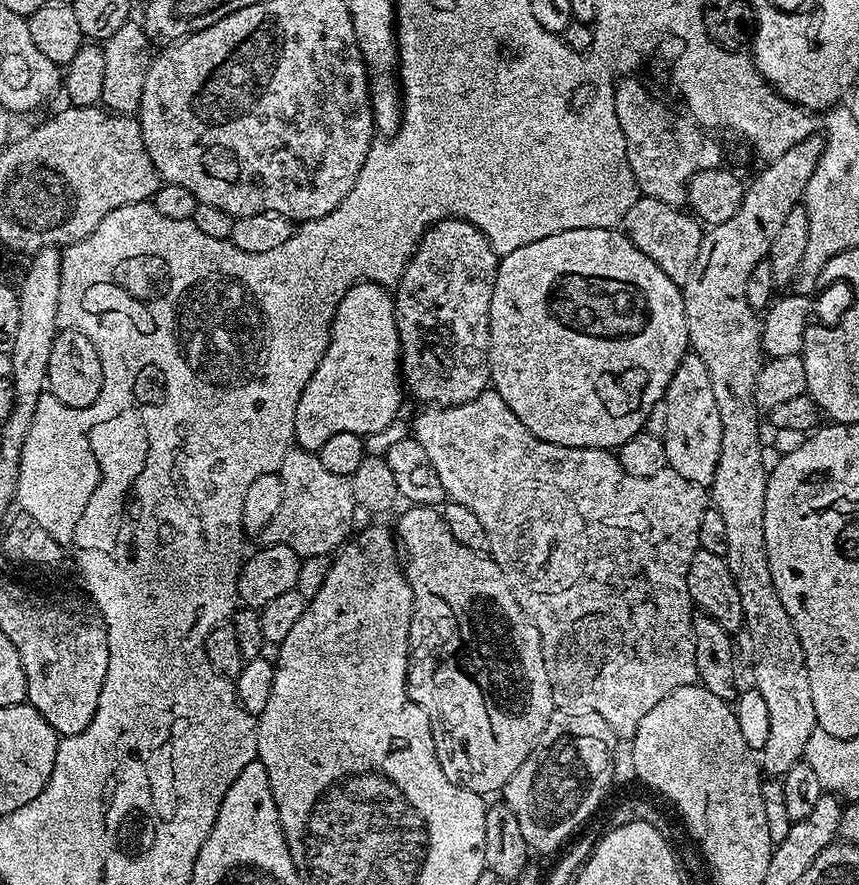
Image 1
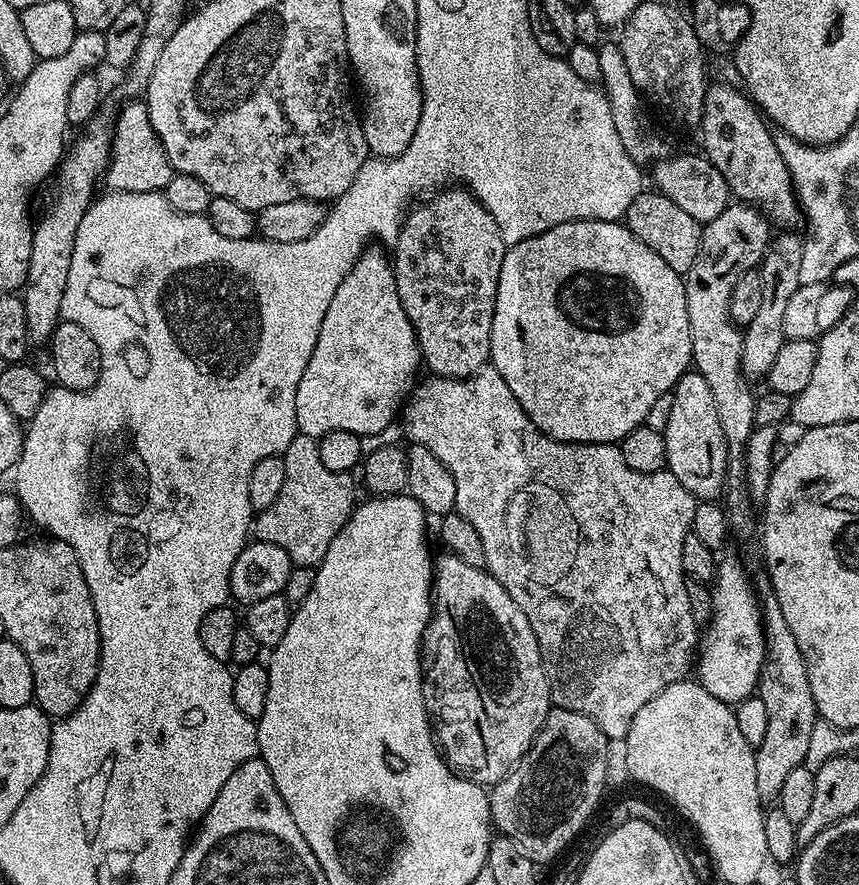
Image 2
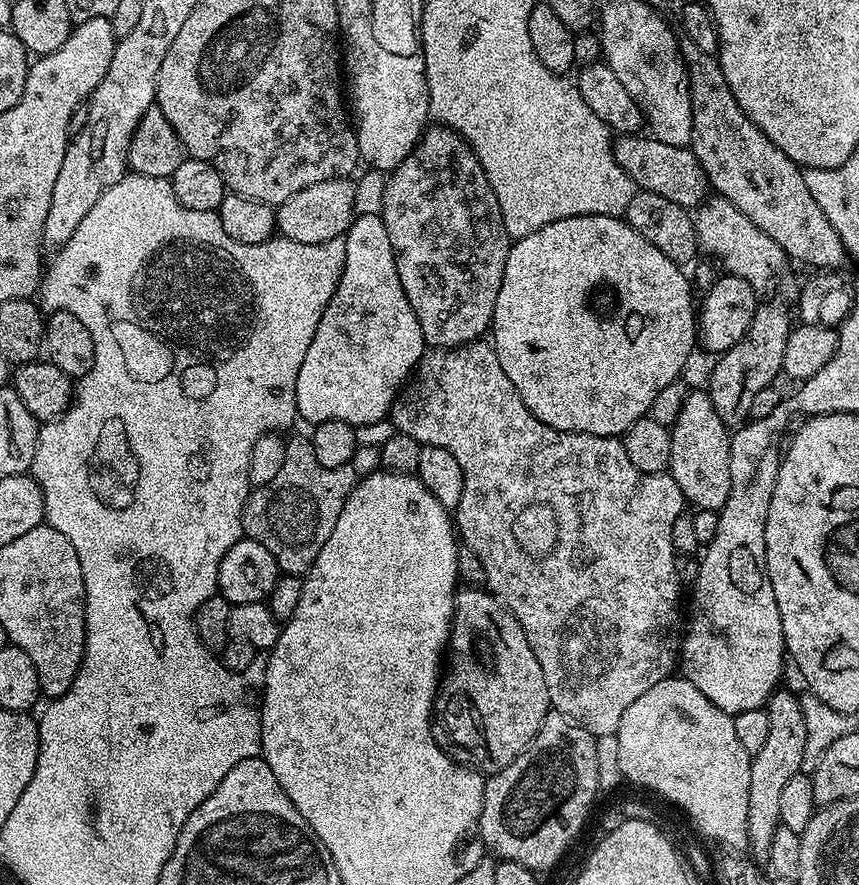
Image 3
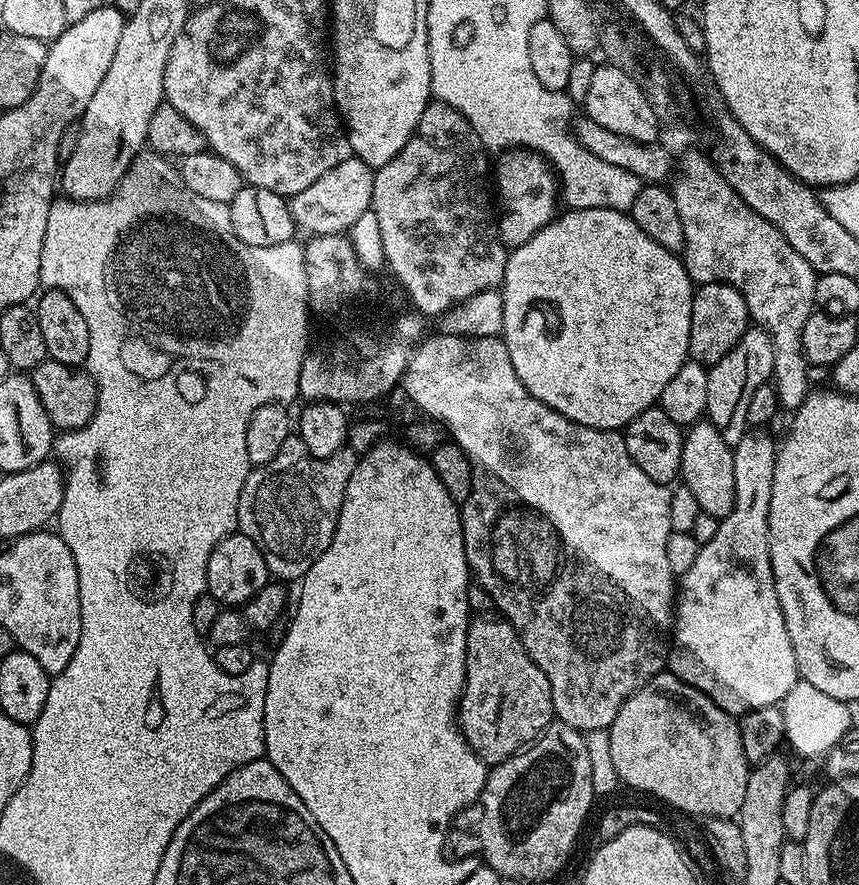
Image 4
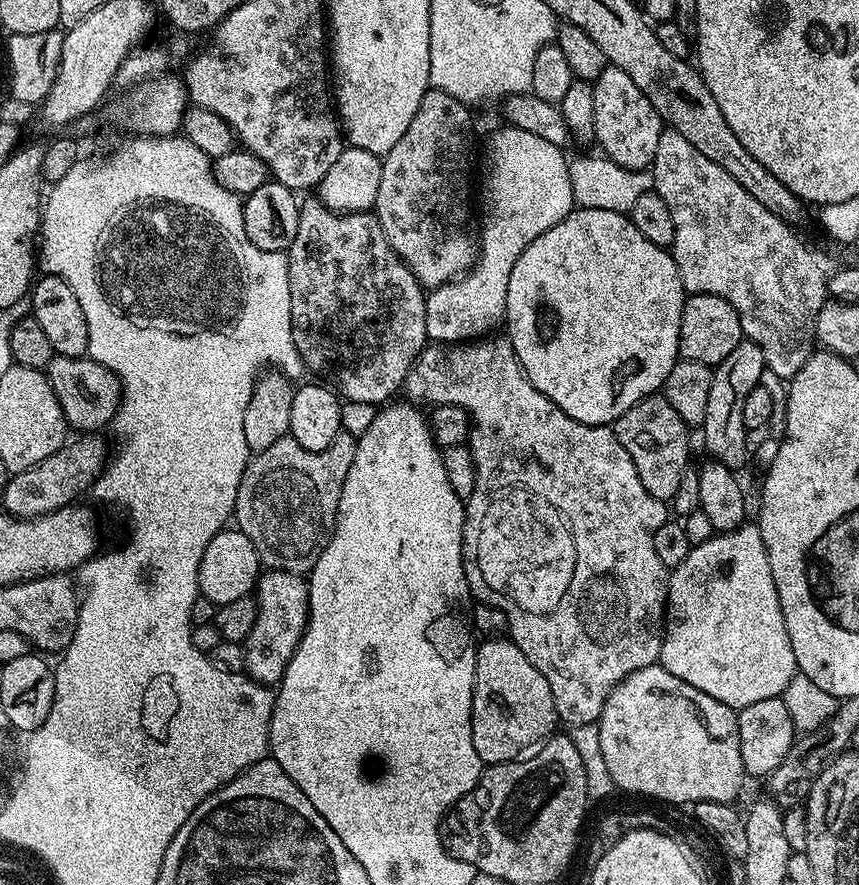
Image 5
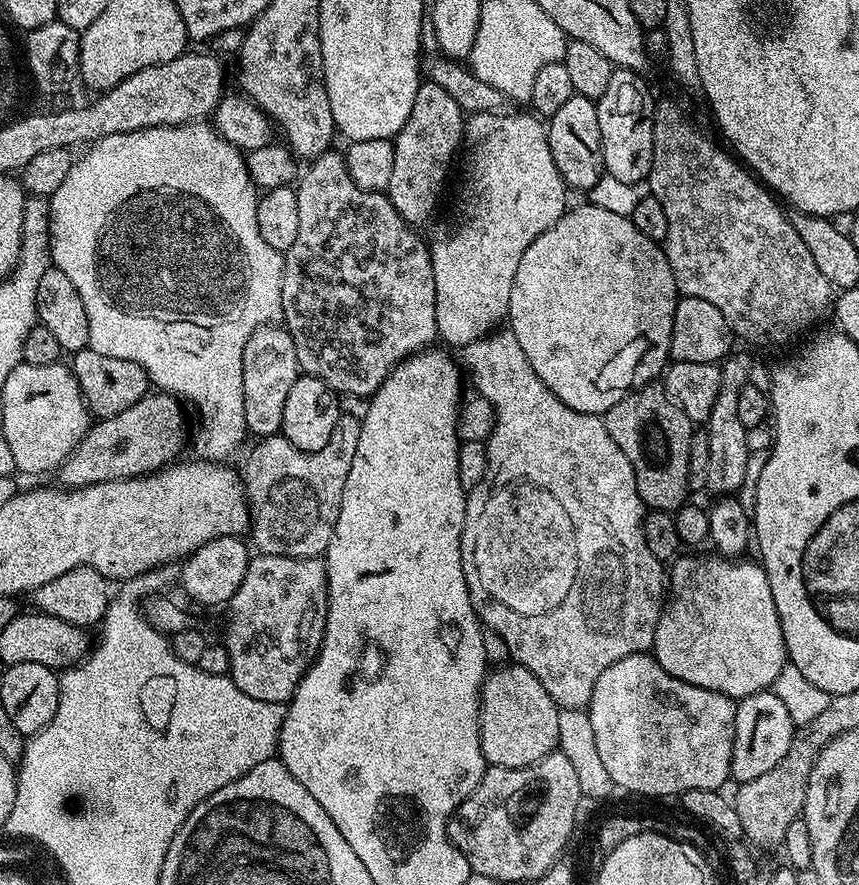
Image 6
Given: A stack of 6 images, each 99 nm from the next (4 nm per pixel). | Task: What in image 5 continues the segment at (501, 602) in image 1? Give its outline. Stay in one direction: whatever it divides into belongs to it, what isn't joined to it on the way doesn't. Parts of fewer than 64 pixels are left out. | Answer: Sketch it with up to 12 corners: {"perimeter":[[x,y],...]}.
{"perimeter":[[510,638],[476,645],[472,741],[505,764],[553,735],[550,682]]}

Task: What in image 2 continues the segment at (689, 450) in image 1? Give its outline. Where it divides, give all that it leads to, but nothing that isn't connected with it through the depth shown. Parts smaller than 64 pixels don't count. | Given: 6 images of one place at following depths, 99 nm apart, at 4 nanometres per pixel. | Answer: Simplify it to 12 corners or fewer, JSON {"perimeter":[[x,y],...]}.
{"perimeter":[[685,372],[663,432],[667,471],[719,501],[728,443],[706,378]]}

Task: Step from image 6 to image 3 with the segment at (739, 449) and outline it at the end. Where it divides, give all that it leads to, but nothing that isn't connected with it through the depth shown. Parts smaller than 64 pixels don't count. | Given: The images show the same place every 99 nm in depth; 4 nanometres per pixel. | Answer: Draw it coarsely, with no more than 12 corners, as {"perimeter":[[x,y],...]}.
{"perimeter":[[778,301],[717,359],[706,385],[730,430],[777,383],[793,321]]}

